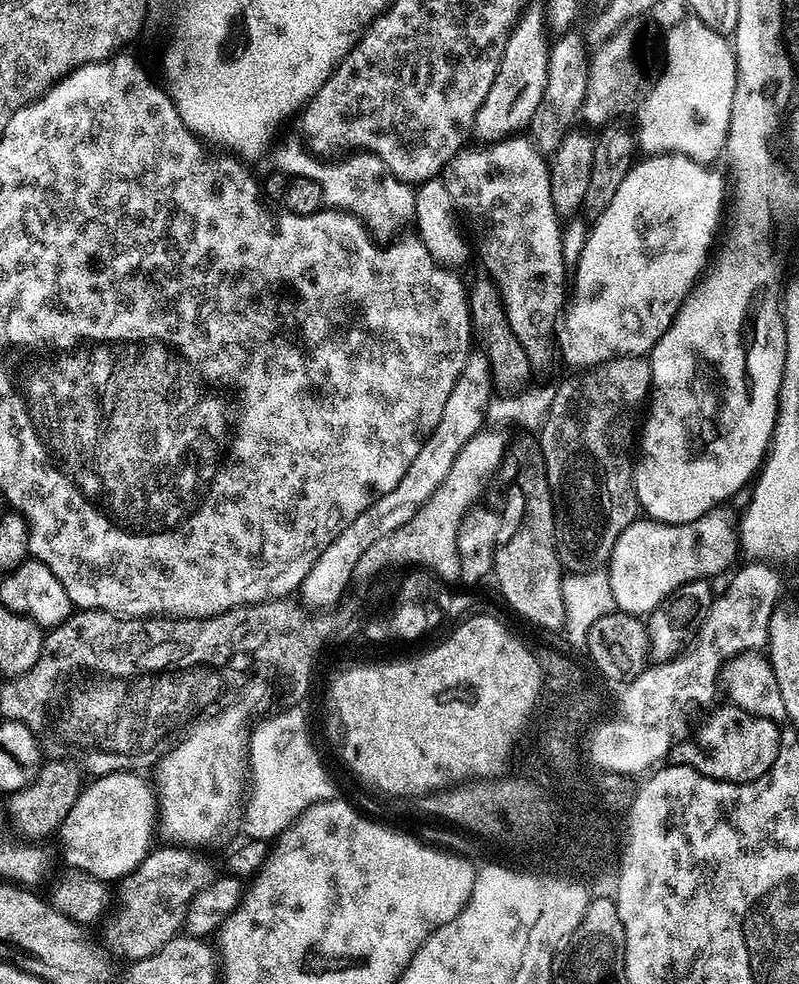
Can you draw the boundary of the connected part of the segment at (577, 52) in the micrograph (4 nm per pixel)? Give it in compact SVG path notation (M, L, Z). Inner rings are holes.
M563 33L557 39L559 41L555 41L549 49L546 90L543 91L542 101L538 102L528 127L529 131L536 135L539 145L546 150L559 143L561 137L573 127L574 118L577 114L579 117L583 109L588 84L588 54L584 52L586 42L583 35L574 33Z

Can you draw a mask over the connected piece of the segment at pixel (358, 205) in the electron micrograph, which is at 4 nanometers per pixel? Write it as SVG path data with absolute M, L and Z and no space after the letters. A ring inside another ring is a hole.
M299 135L296 136L288 136L285 140L277 139L271 145L271 167L276 170L296 168L292 170L299 175L314 178L314 182L318 182L318 186L322 186L325 205L359 217L368 225L369 229L377 233L379 233L378 231L386 232L391 227L396 227L398 223L411 221L415 217L416 188L404 180L399 180L382 162L380 156L356 150L345 155L348 157L338 161L337 164L327 164L324 161L327 159L313 154L309 145Z

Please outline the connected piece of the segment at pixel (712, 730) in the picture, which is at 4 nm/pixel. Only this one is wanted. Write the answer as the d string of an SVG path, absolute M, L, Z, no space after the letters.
M735 706L727 707L718 709L689 740L681 739L673 744L671 763L682 764L704 776L731 784L745 784L766 775L780 753L781 725L775 720L755 716L753 712Z

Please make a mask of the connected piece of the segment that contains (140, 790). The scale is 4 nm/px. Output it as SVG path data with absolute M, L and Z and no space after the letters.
M121 770L97 776L85 787L78 802L74 802L74 807L70 809L70 814L66 814L66 822L62 822L58 833L58 841L64 847L64 856L71 869L86 872L95 880L119 882L148 857L154 847L152 839L156 834L158 836L158 797L155 787L149 781L147 784L142 777L135 776L132 770Z

